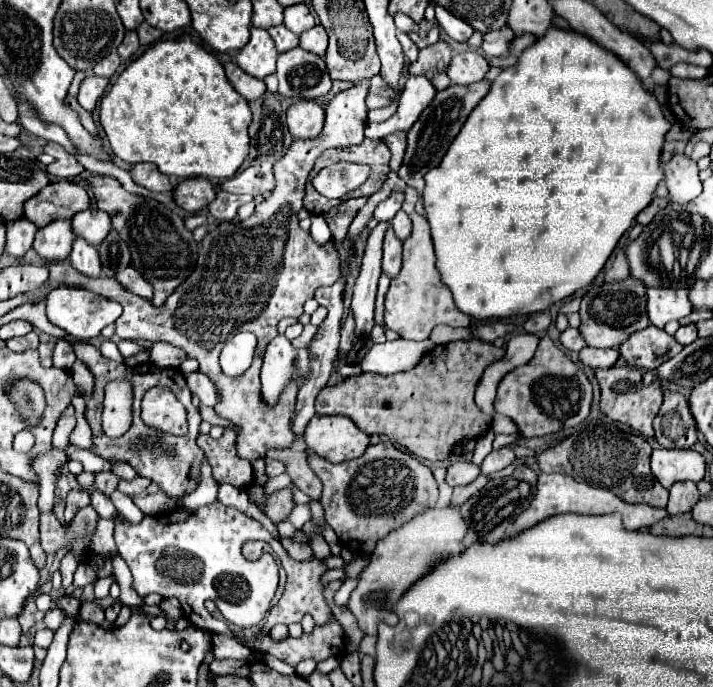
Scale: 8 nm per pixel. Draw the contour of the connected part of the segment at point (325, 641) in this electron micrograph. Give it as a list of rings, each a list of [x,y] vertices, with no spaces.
[[[329,621],[329,625],[315,627],[311,635],[301,635],[299,639],[285,637],[281,641],[273,641],[271,635],[263,633],[261,647],[249,647],[251,651],[273,655],[293,667],[297,667],[303,659],[315,659],[323,661],[329,655],[341,655],[343,653],[343,629],[337,621]]]

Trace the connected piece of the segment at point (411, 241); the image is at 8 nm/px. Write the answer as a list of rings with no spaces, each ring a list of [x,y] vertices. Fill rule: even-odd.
[[[405,201],[403,211],[411,217],[413,231],[403,241],[403,267],[399,271],[401,281],[391,281],[391,287],[385,297],[385,325],[397,331],[403,339],[411,341],[425,341],[435,325],[469,327],[471,317],[457,309],[453,295],[449,293],[449,287],[439,277],[427,219],[415,211],[415,203]]]

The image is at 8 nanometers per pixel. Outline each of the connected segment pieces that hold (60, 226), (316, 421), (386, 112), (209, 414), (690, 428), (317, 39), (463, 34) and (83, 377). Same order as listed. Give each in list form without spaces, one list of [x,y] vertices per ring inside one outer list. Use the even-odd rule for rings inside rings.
[[[67,219],[51,221],[49,225],[37,229],[33,249],[41,255],[43,261],[65,261],[69,257],[69,249],[75,241],[71,231],[71,223]]]
[[[315,415],[305,427],[303,441],[309,451],[329,459],[331,463],[361,457],[369,445],[369,437],[349,417],[343,415]]]
[[[393,101],[393,105],[389,107],[381,107],[381,109],[371,109],[368,111],[368,122],[382,122],[387,121],[393,113],[397,111],[397,101]]]
[[[201,405],[201,407],[199,407],[199,413],[201,413],[203,421],[209,421],[211,425],[219,425],[219,427],[229,427],[229,429],[233,429],[233,431],[237,433],[237,427],[235,427],[231,421],[225,421],[223,417],[219,417],[219,415],[215,413],[213,407],[205,407],[205,405]]]
[[[663,385],[663,403],[653,421],[655,439],[667,449],[691,449],[697,443],[697,425],[679,391]]]
[[[315,25],[313,29],[305,31],[301,35],[299,47],[305,49],[305,51],[311,51],[311,53],[317,53],[319,57],[323,57],[325,51],[327,51],[327,33],[325,33],[325,29],[321,25]]]
[[[435,7],[435,17],[437,17],[437,23],[441,25],[441,29],[455,41],[465,41],[473,35],[473,27],[467,25],[465,21],[457,19],[455,15],[451,15],[447,9],[443,7]]]
[[[77,359],[71,367],[71,375],[73,375],[73,381],[79,385],[79,389],[83,391],[83,397],[87,399],[93,391],[93,373],[89,371],[89,367],[85,367],[83,361]]]

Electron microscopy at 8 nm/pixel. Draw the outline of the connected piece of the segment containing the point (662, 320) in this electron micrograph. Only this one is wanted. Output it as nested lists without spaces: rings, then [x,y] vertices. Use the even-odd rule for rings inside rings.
[[[647,289],[647,315],[655,327],[665,327],[669,321],[677,321],[691,313],[691,303],[687,299],[687,289]]]

